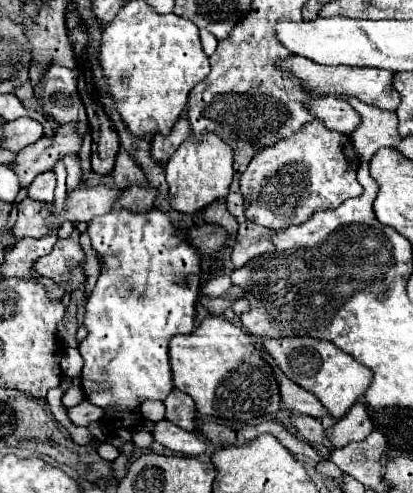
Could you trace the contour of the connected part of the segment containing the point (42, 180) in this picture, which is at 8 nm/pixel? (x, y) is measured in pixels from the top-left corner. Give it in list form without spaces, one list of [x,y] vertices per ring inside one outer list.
[[[44,171],[40,173],[32,183],[30,187],[26,189],[26,197],[38,201],[38,203],[48,203],[48,205],[54,205],[54,187],[56,187],[56,175],[54,171]]]

